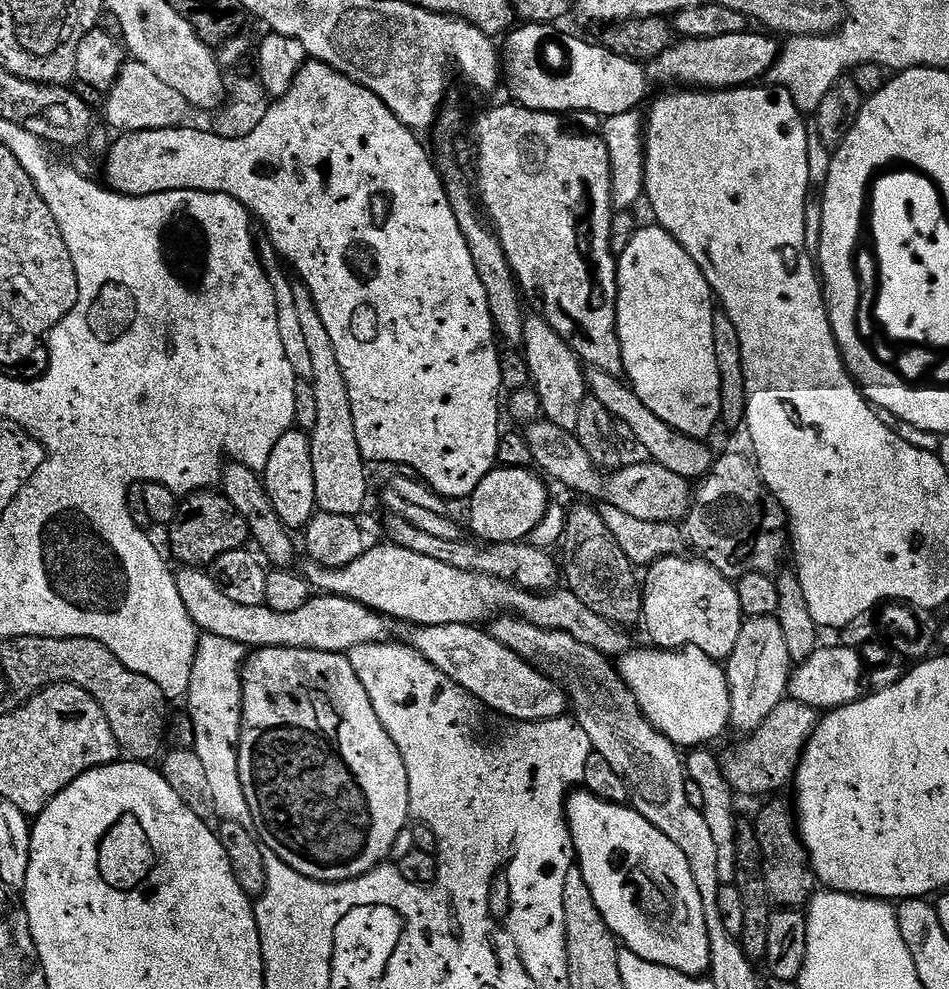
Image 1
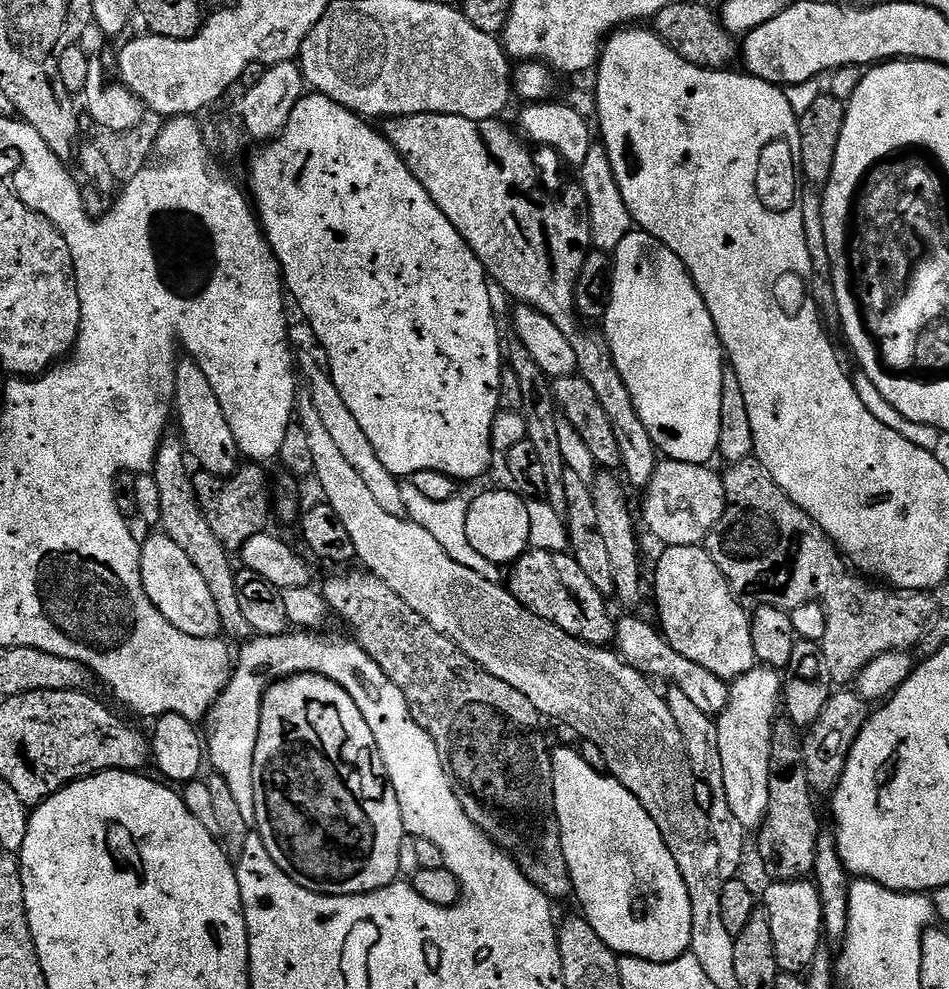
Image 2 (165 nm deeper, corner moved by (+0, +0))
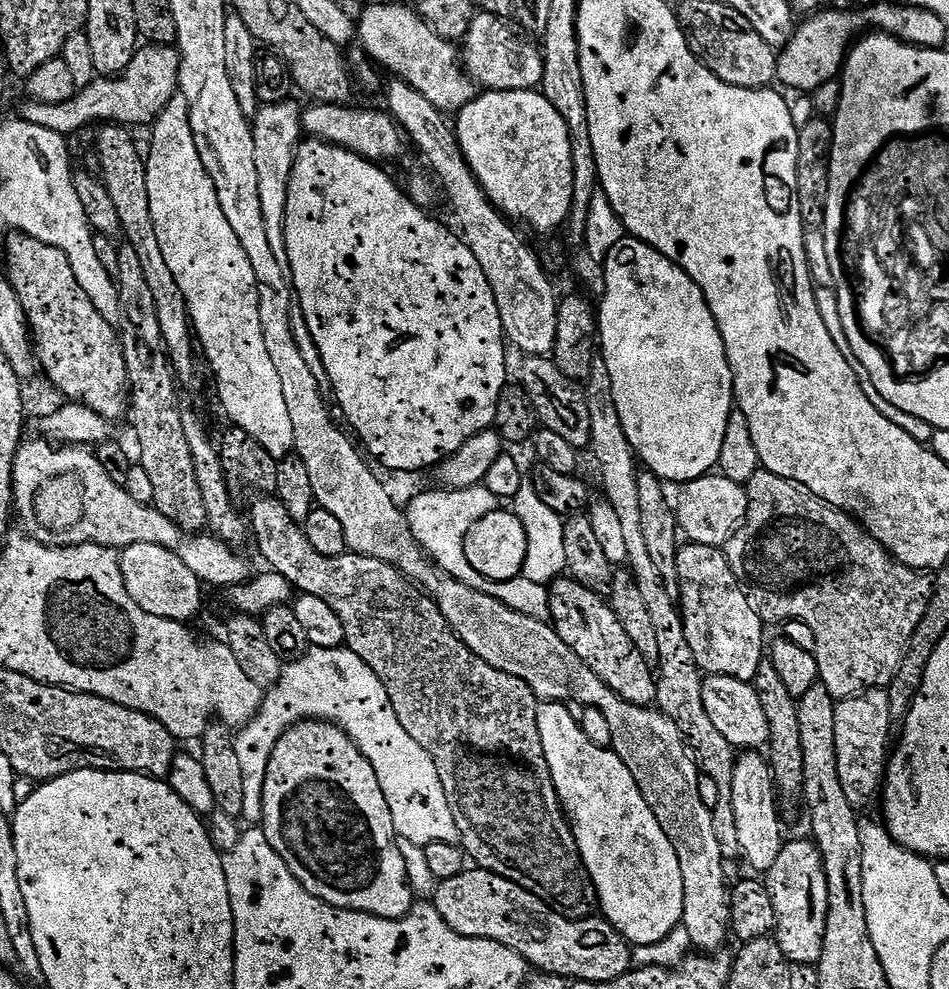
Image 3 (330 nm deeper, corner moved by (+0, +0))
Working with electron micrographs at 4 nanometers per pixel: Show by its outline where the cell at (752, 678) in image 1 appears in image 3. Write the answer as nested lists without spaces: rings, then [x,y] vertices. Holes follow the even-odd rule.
[[[744,750],[737,755],[732,775],[732,805],[734,806],[734,823],[738,826],[738,842],[742,860],[756,871],[753,873],[767,874],[784,848],[786,836],[780,833],[782,812],[778,807],[776,783],[772,781],[772,768],[759,751]]]

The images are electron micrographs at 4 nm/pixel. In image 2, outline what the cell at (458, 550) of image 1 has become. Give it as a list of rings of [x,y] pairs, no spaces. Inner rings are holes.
[[[532,548],[511,565],[506,587],[518,603],[538,618],[566,630],[587,644],[608,646],[616,638],[616,620],[608,613],[609,601],[582,574],[582,566],[568,552]]]

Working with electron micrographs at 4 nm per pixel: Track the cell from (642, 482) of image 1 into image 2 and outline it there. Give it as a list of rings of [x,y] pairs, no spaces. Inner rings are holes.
[[[667,458],[661,459],[654,470],[654,478],[648,483],[644,496],[644,520],[652,532],[665,547],[674,545],[701,545],[722,518],[728,499],[724,493],[724,477],[715,472],[708,464],[691,464]]]

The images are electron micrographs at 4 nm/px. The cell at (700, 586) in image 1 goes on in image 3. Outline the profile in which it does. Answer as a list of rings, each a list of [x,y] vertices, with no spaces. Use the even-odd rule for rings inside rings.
[[[685,543],[678,554],[678,578],[680,579],[678,607],[680,616],[684,619],[686,642],[690,642],[690,650],[701,673],[729,676],[751,682],[758,674],[758,666],[766,658],[766,640],[764,644],[766,624],[750,606],[748,593],[738,582],[734,570],[730,570],[725,549]]]

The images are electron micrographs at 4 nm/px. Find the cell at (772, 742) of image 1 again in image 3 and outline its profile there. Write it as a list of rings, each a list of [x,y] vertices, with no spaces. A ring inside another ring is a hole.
[[[871,688],[859,696],[851,696],[839,701],[834,710],[834,750],[838,750],[838,778],[842,781],[842,790],[846,790],[846,798],[850,798],[850,806],[857,810],[868,808],[872,799],[882,792],[884,773],[890,755],[888,736],[893,735],[892,719],[890,718],[890,702],[887,691]]]

